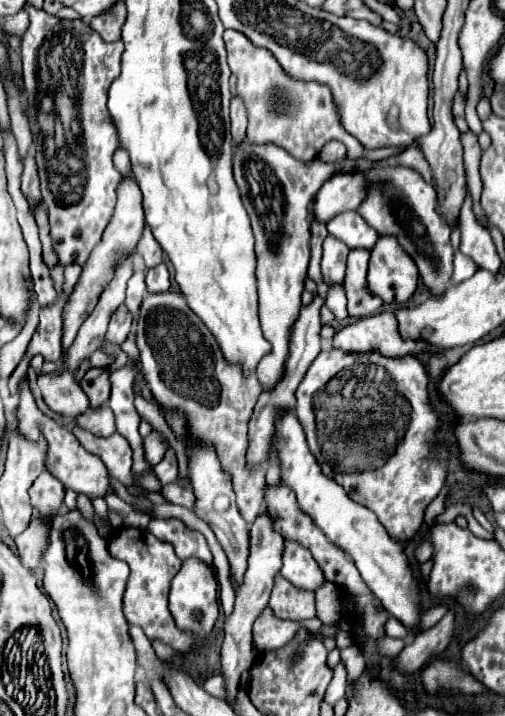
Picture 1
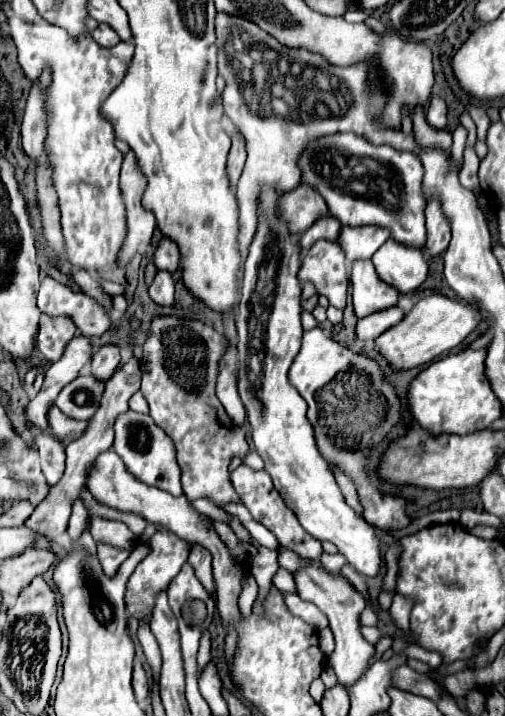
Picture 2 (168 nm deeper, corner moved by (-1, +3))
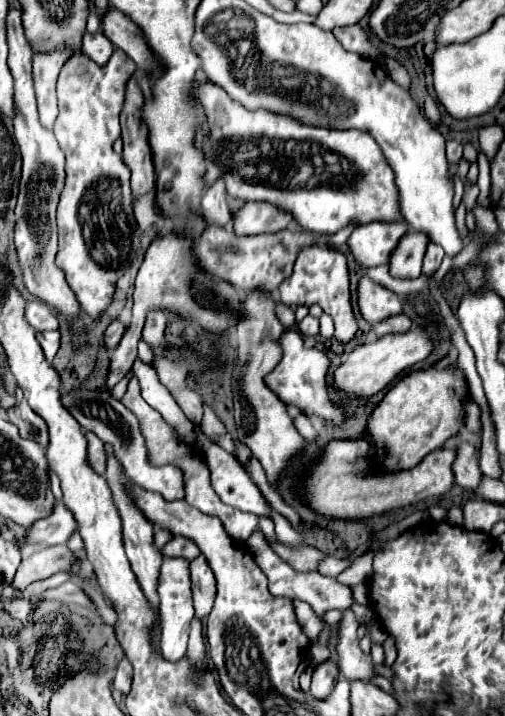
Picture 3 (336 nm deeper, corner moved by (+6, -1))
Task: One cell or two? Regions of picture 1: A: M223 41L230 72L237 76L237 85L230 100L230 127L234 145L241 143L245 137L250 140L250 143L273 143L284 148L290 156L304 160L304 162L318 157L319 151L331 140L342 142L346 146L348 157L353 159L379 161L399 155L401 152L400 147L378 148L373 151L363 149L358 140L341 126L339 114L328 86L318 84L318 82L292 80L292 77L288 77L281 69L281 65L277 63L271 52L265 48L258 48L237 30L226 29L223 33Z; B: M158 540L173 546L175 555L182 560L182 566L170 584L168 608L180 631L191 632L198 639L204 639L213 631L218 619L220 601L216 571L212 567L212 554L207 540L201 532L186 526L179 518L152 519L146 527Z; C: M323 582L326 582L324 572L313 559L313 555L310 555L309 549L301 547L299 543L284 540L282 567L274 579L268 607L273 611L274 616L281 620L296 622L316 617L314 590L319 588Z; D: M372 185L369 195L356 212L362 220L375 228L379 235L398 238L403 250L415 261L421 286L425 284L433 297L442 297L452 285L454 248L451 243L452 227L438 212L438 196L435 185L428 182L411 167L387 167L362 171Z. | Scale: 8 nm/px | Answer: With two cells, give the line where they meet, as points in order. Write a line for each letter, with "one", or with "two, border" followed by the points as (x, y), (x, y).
A: two, border (234, 92), (245, 104), (245, 114), (247, 116), (246, 136)
B: two, border (182, 561), (187, 557), (194, 556), (211, 565)
C: two, border (279, 573), (296, 587), (302, 587), (313, 592)
D: one

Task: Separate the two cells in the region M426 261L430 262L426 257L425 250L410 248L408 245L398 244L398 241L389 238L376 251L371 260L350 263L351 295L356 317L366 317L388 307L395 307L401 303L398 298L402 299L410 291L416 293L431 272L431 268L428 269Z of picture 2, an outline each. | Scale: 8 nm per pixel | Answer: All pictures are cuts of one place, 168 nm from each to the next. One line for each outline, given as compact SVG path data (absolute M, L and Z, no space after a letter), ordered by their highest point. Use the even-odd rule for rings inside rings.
M392 238L384 242L371 260L382 281L392 285L402 296L410 291L416 293L431 272L425 250L398 244Z
M372 260L350 263L353 311L356 317L366 317L388 307L400 305L402 294L392 285L382 281Z

